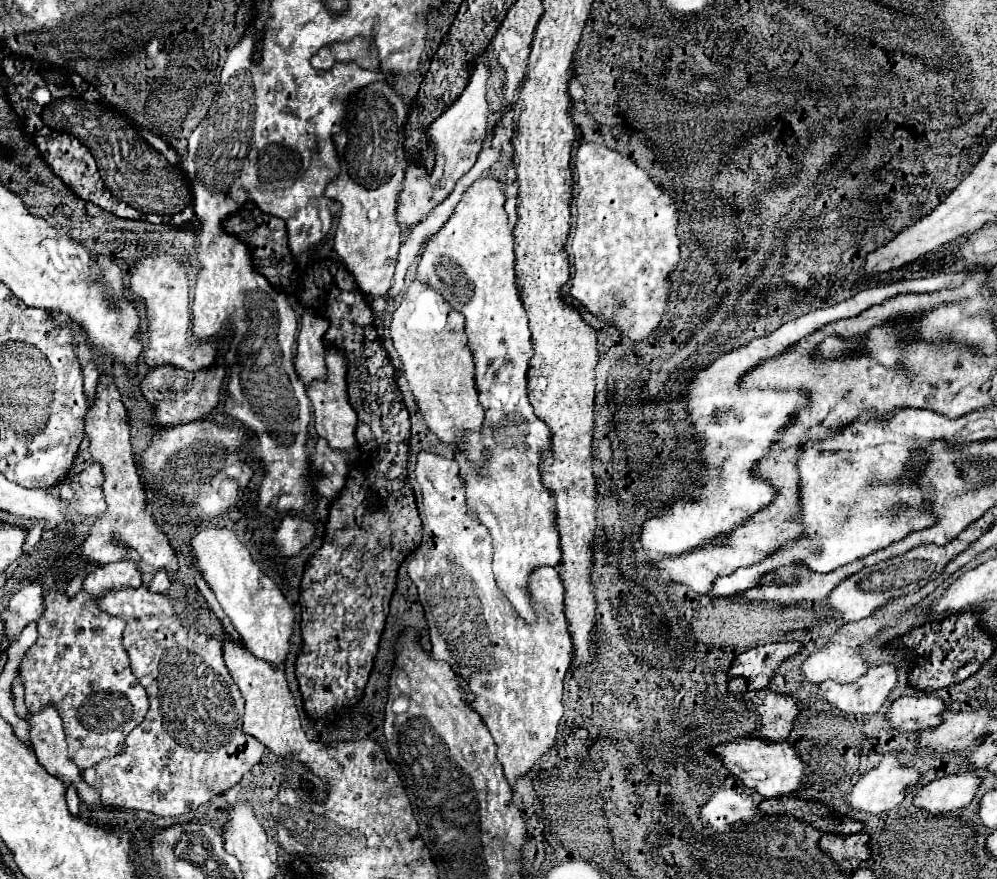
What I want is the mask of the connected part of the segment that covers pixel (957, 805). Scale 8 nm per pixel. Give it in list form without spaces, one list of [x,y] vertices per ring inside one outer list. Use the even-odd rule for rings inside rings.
[[[975,771],[947,775],[923,785],[913,797],[913,803],[929,813],[957,811],[973,801],[981,781]]]

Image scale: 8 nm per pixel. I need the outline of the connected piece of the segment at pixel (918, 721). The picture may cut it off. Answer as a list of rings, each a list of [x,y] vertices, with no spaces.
[[[913,695],[899,697],[889,713],[887,721],[899,731],[921,731],[941,725],[941,713],[947,709],[945,701],[937,695]]]

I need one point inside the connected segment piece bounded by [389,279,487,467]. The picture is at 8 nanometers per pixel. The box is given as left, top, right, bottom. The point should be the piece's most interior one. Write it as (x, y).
(429, 336)

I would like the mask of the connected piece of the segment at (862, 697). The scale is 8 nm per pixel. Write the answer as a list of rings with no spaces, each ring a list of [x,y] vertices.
[[[879,665],[869,669],[861,679],[855,683],[837,683],[837,681],[823,681],[819,687],[825,701],[833,707],[841,709],[843,713],[865,715],[877,713],[891,691],[897,685],[897,667],[895,665]]]

